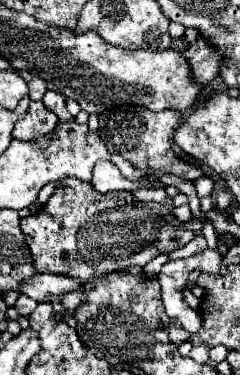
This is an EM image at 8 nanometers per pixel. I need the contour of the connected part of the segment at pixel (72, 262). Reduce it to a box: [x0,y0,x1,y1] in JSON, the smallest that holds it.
[20,178,202,280]

